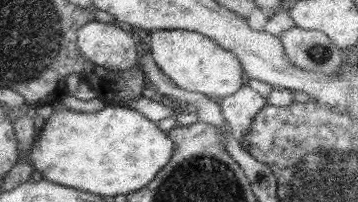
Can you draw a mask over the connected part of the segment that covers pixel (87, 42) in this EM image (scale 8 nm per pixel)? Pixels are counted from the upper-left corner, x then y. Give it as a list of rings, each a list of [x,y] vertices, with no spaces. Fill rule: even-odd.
[[[95,19],[77,30],[76,42],[82,56],[99,67],[113,71],[127,71],[139,65],[141,45],[135,32],[122,24],[101,23]]]

